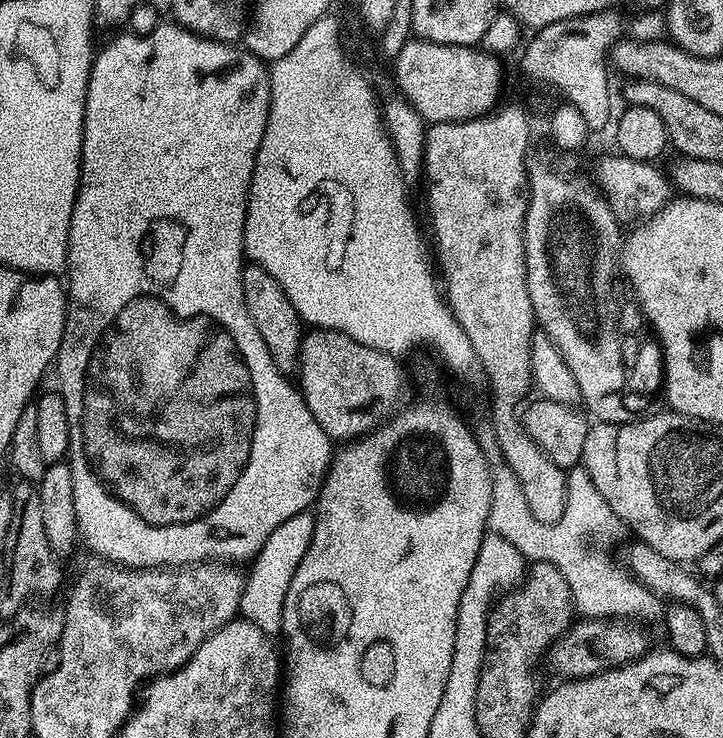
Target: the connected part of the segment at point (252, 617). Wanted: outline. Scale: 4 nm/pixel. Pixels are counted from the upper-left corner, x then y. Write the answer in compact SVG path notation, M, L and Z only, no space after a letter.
M306 511L286 518L282 526L274 526L270 538L266 538L262 550L251 561L252 569L247 569L239 615L270 637L275 637L280 632L280 615L286 590L294 578L294 570L298 570L298 562L302 562L310 546L310 538L314 538L315 521L315 515Z

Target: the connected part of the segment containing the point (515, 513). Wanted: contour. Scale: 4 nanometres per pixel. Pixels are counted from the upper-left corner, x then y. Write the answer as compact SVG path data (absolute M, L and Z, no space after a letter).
M493 455L488 461L488 469L492 475L492 497L487 531L510 542L529 561L541 560L550 562L550 566L558 566L562 578L570 582L572 602L581 617L593 620L639 618L644 621L661 611L662 604L657 595L612 561L608 547L616 536L618 521L606 498L598 494L586 469L577 466L567 473L565 513L557 524L538 522L534 518L523 497L522 486L507 465L506 458Z

